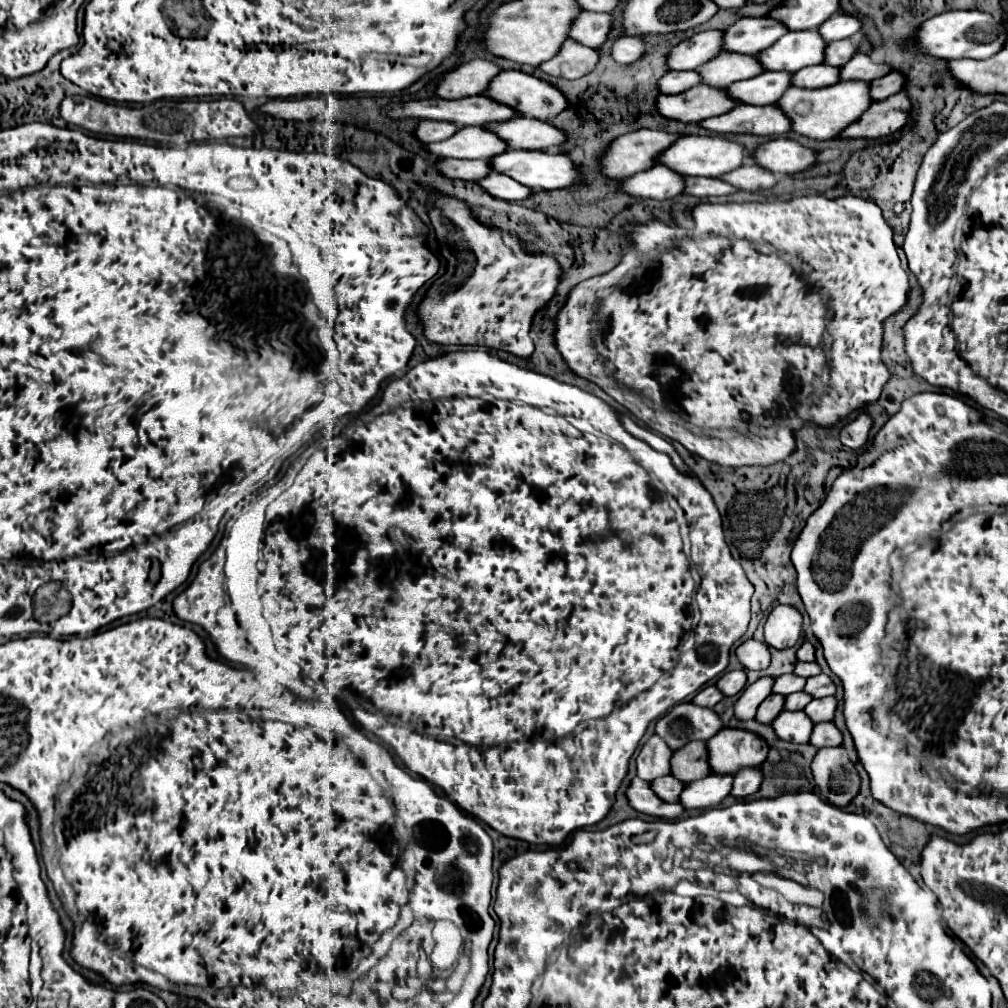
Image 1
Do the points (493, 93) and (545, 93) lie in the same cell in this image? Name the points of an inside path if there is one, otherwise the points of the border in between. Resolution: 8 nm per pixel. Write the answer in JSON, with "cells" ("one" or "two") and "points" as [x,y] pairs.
{"cells":"one","points":[[519,89]]}

